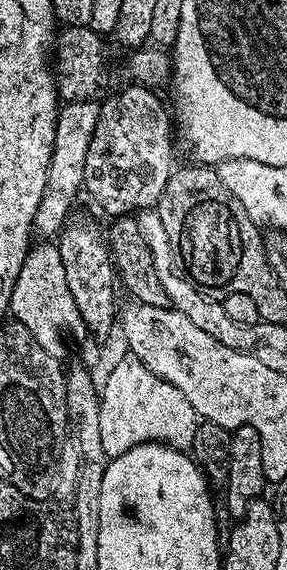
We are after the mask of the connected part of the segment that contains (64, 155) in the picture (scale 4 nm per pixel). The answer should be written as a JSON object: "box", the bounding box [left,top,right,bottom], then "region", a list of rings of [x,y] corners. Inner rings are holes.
{"box":[33,101,101,241],"region":[[[97,101],[65,103],[57,112],[55,145],[51,153],[51,165],[47,169],[47,185],[39,201],[39,209],[35,209],[33,222],[33,230],[38,236],[41,234],[42,240],[49,241],[60,236],[70,218],[69,210],[72,209],[77,194],[82,194],[85,186],[87,149],[91,149],[91,137],[95,137],[95,124],[99,122],[100,112],[101,103]]]}

